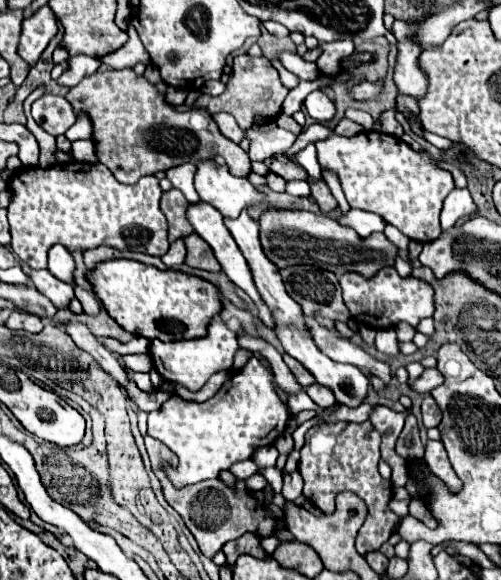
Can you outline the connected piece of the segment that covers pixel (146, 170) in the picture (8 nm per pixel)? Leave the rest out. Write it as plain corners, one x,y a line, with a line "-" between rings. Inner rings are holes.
133,68
107,70
85,76
77,86
65,94
75,116
81,112
89,116
93,124
91,140
101,164
105,164
113,176
123,184
135,184
139,178
165,172
185,162
207,160
223,156
233,176
247,178
251,172
251,160
239,144
227,140
209,112
189,110
180,112
170,106
165,96
143,76
137,76

